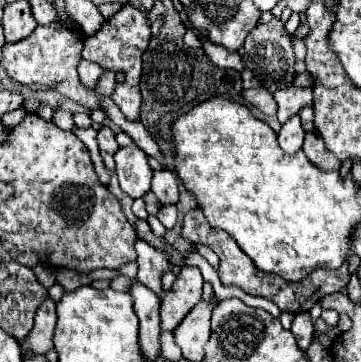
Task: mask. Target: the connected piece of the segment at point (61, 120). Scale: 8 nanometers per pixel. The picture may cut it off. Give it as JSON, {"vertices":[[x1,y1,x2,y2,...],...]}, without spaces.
{"vertices":[[55,110,53,122,55,122,59,128,63,128,63,130,73,130,73,126,75,126,73,114,67,112,67,110]]}

